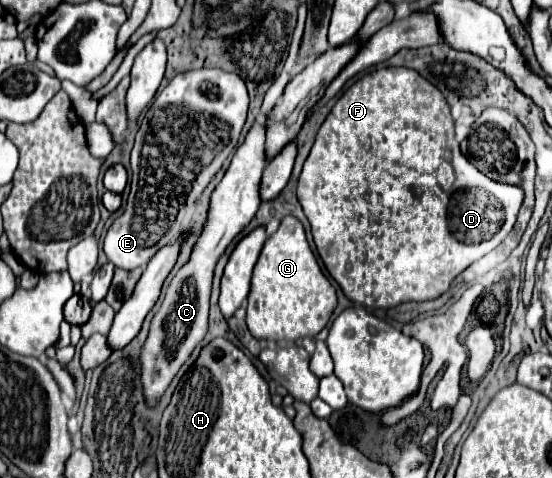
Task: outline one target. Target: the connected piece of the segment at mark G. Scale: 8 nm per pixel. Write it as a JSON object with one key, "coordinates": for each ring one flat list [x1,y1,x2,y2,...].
{"coordinates":[[285,216,281,220,281,226,275,234,271,234,261,250,261,256,255,264,253,278,251,278,251,292,247,298,247,328,255,338,275,340,275,342,295,342,303,336,317,336,323,326,329,322,333,310,337,306,337,294,331,282,321,272,309,242,305,238,303,224,295,216]]}

